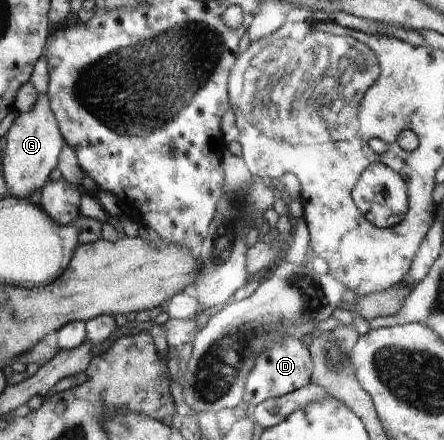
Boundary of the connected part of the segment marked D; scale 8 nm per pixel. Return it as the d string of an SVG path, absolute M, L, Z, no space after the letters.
M287 336L281 344L274 344L265 355L261 356L248 377L244 392L243 405L255 405L267 399L274 399L313 382L314 361L310 349L303 341Z

